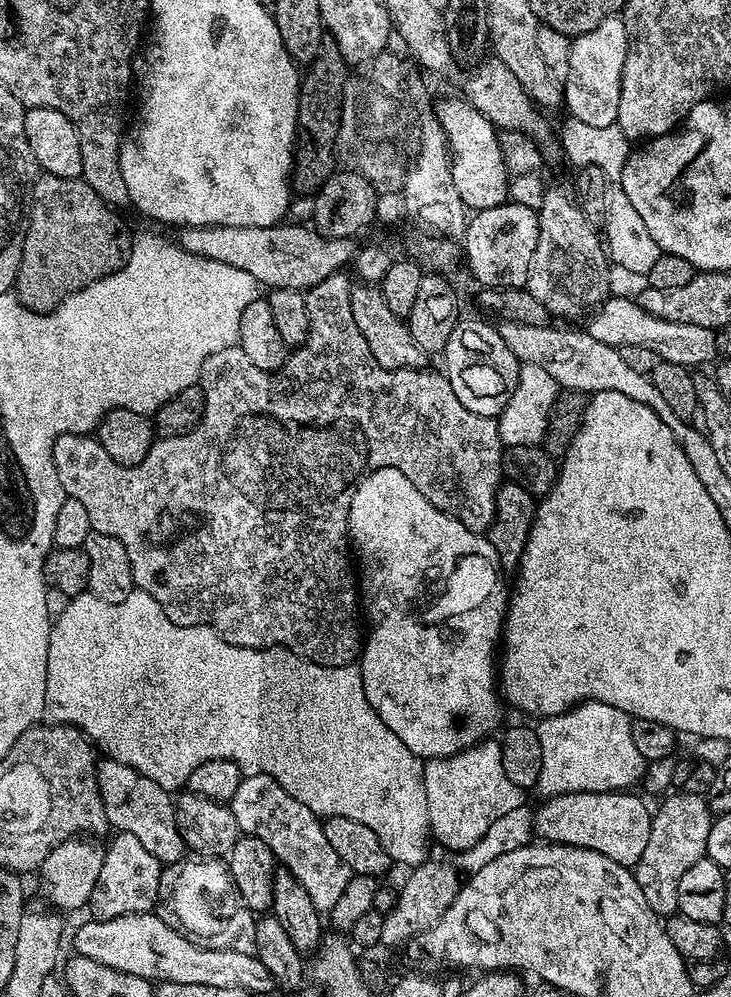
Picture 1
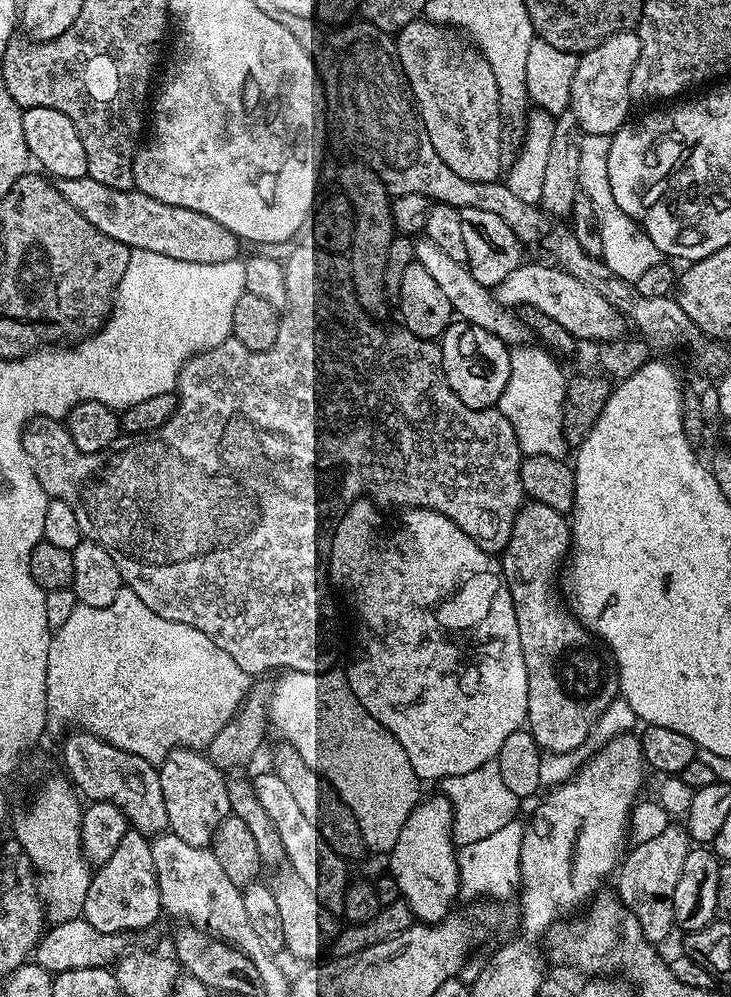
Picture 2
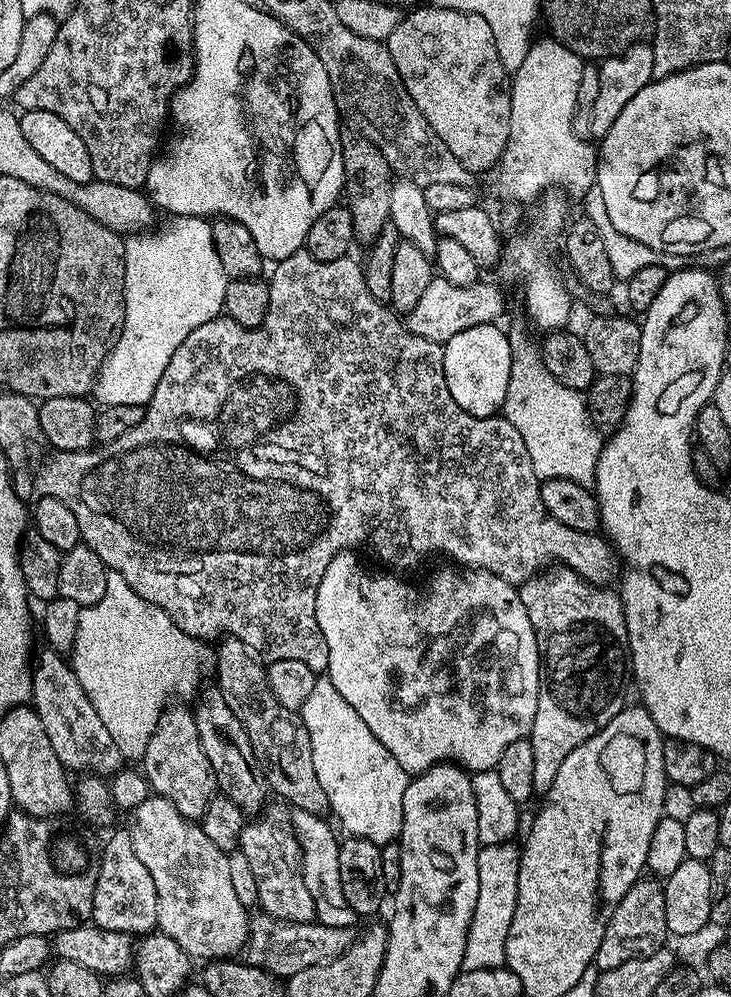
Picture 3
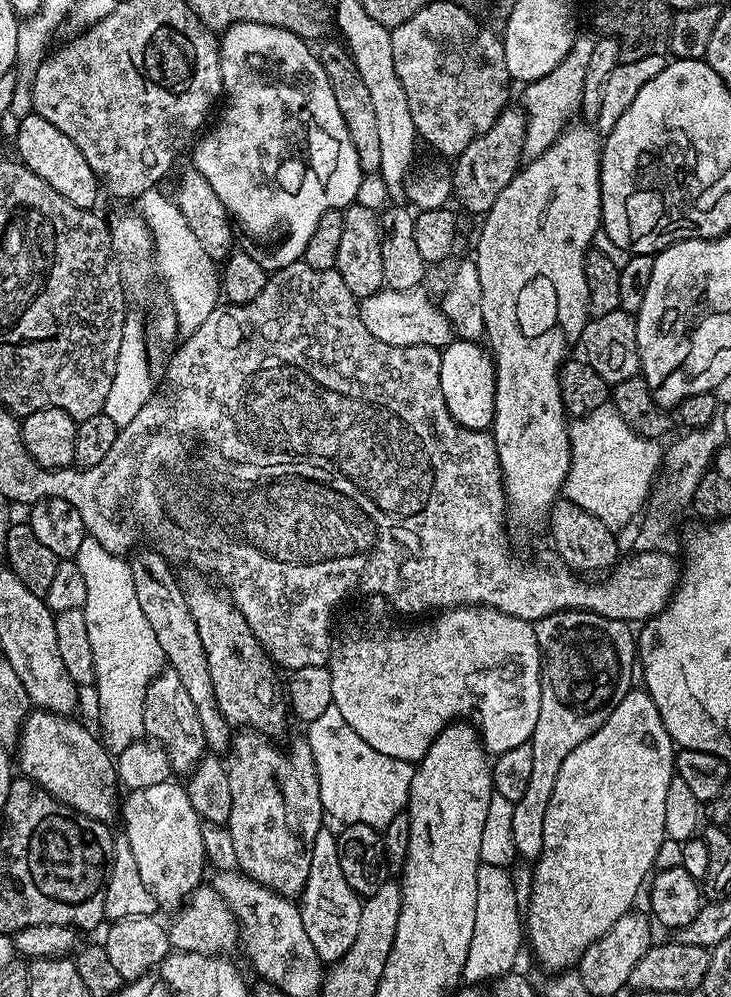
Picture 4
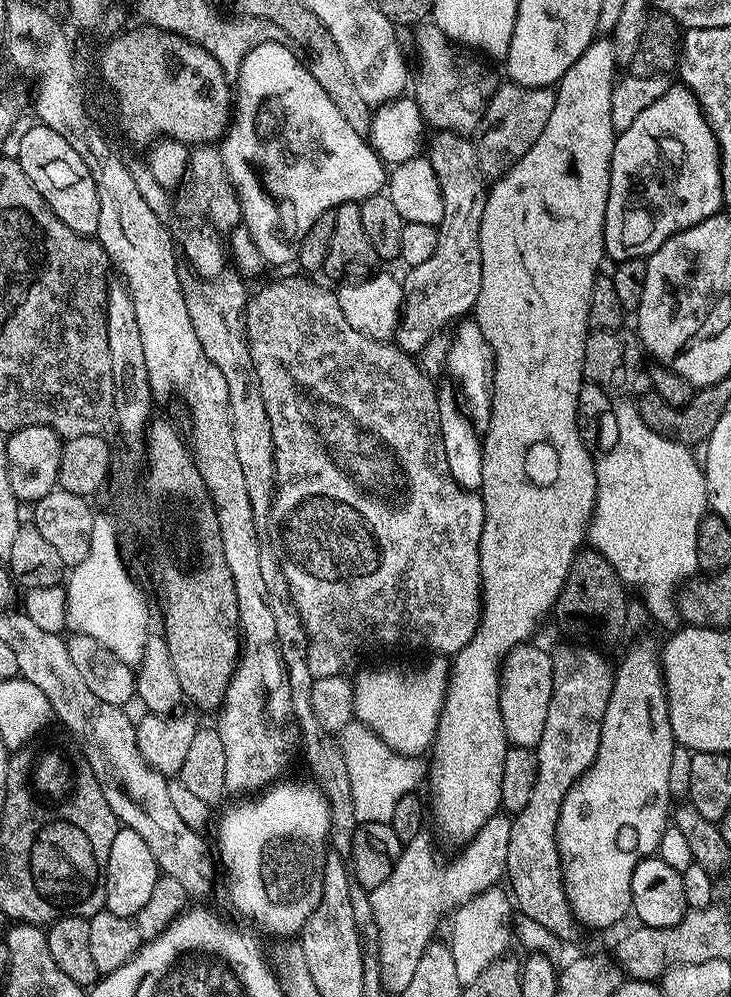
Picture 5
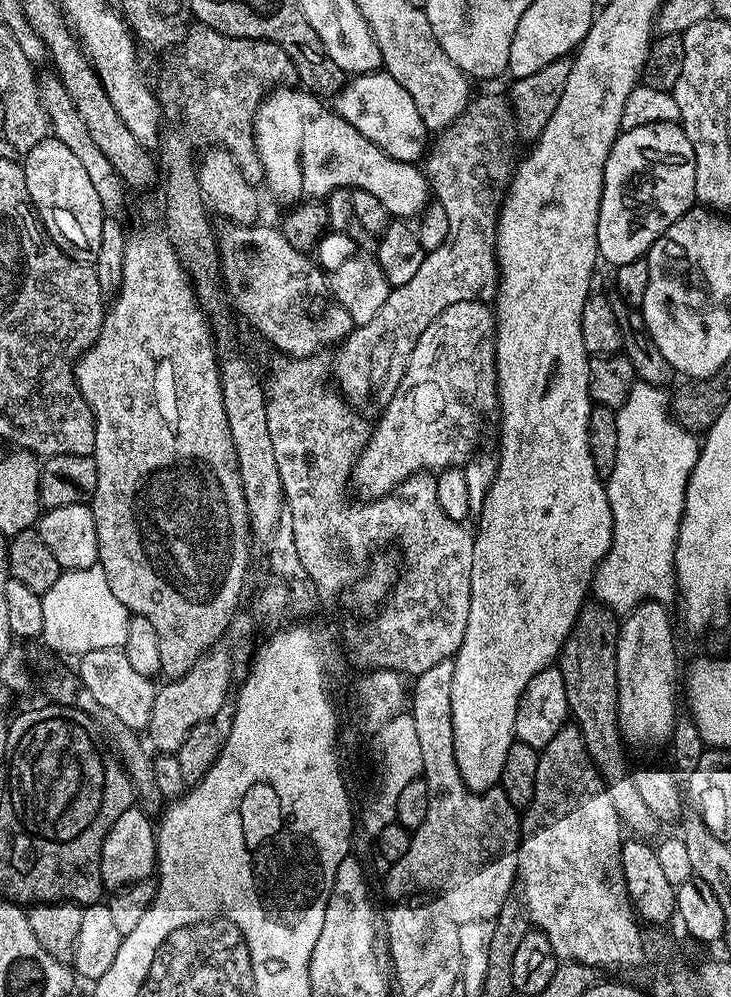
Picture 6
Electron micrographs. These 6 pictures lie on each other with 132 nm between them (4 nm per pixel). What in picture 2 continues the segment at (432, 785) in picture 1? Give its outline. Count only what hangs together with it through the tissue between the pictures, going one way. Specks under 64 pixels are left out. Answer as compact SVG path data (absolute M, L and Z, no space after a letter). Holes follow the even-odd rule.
M496 763L478 766L478 770L470 770L470 774L454 774L450 778L439 781L439 791L448 797L454 813L454 839L457 845L473 844L482 838L495 834L506 822L517 819L521 797L515 796L506 782L502 782L502 774L498 774Z

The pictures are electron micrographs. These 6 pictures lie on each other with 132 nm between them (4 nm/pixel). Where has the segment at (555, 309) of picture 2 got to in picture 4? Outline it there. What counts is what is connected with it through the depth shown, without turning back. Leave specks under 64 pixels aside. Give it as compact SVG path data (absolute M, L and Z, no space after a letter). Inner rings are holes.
M384 288L370 294L370 298L359 301L360 317L366 330L390 346L430 346L441 350L448 347L454 339L452 324L440 309L439 303L424 293L424 290L403 292Z

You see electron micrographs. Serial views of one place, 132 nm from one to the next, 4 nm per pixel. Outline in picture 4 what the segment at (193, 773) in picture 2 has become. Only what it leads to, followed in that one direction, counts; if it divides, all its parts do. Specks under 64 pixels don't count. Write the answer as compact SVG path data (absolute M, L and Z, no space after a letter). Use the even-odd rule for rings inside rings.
M171 670L159 672L146 690L144 736L163 748L172 771L176 774L179 772L190 774L206 754L202 722L198 722L198 710L194 710L194 702L186 686L182 686L178 674L174 674Z

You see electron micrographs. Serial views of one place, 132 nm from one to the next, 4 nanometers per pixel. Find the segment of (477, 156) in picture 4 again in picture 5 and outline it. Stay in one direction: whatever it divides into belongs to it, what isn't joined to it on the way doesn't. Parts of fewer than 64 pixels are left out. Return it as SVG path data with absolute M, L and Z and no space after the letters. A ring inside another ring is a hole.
M504 82L496 89L486 106L479 128L474 132L474 143L478 156L478 166L485 178L499 178L509 172L514 165L538 142L550 114L554 111L556 89L552 86L535 88Z

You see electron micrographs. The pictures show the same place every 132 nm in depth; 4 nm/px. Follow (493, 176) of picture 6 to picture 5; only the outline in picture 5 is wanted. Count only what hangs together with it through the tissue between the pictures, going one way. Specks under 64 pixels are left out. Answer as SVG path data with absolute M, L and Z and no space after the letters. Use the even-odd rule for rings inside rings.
M437 131L436 136L431 137L430 143L426 148L426 157L429 162L433 164L434 172L437 174L438 186L441 187L442 198L445 199L445 213L442 215L442 220L438 227L438 246L434 246L434 254L430 254L430 258L426 258L426 262L422 262L422 266L411 269L407 274L408 277L403 277L402 283L404 285L404 307L402 309L402 315L400 318L400 324L396 328L396 334L394 337L394 343L397 348L409 354L423 353L424 347L430 342L430 338L441 335L444 327L453 320L453 322L459 321L461 318L467 317L469 313L476 307L476 299L478 298L478 290L482 286L482 250L480 249L480 243L478 242L478 230L480 229L480 223L482 222L482 210L486 206L486 198L488 197L486 191L486 178L480 172L478 166L478 156L476 154L475 143L467 135L458 132L442 132Z

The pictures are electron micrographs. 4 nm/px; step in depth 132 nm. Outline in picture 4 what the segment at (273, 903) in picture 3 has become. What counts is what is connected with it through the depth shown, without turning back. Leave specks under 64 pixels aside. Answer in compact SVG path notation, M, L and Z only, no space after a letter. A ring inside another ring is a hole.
M240 730L233 735L230 751L226 756L230 778L230 818L226 827L234 842L239 871L279 896L296 898L303 893L306 878L310 878L312 843L322 831L323 824L320 823L326 820L326 813L322 806L314 754L307 739L294 741L288 752L283 752L276 744L279 743L251 730Z

